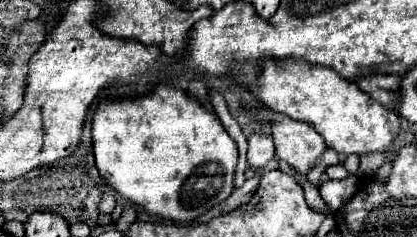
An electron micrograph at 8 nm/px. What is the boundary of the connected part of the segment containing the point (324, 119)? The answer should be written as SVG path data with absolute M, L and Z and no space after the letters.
M269 59L263 65L263 73L249 89L273 111L309 123L319 135L323 135L327 147L337 153L385 153L401 129L401 117L395 111L373 101L355 83L333 73L333 69L309 65L305 61L287 59L277 63Z

